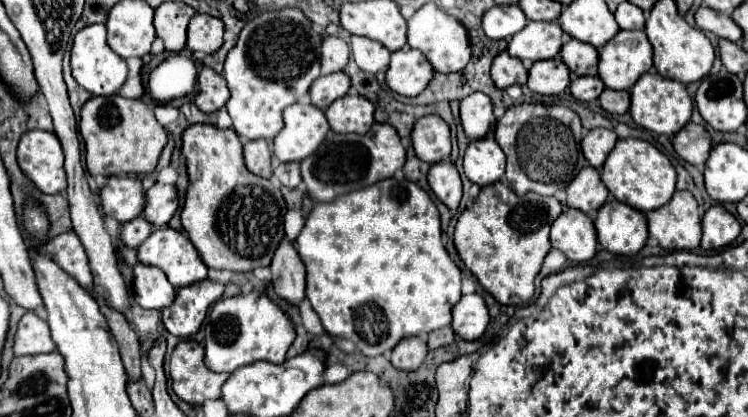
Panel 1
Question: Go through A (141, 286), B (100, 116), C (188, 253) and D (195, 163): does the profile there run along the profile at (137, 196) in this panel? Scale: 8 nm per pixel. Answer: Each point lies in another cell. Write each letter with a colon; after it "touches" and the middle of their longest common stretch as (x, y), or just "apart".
A: apart
B: touches (125, 175)
C: apart
D: apart

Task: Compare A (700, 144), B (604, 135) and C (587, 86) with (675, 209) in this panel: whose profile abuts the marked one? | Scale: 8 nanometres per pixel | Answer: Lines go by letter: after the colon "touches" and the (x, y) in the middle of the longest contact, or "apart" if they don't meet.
A: apart
B: apart
C: apart

